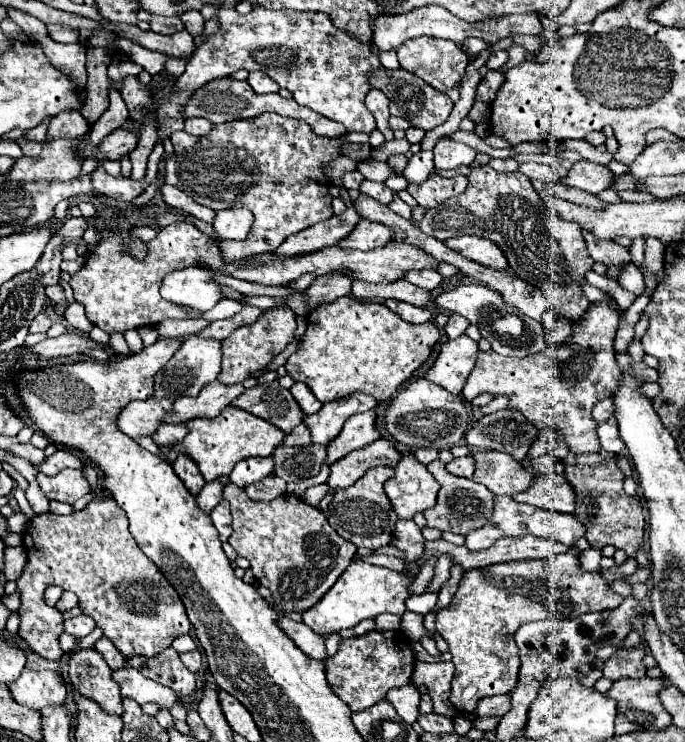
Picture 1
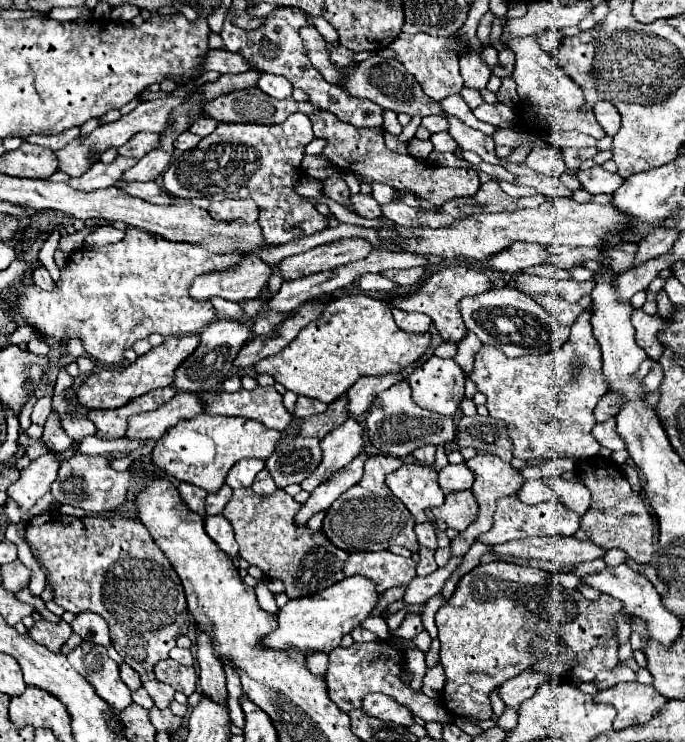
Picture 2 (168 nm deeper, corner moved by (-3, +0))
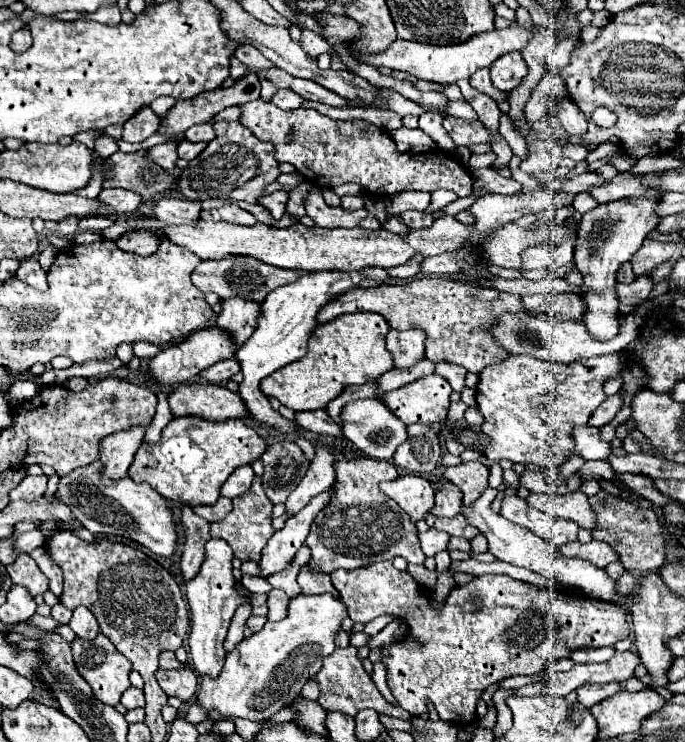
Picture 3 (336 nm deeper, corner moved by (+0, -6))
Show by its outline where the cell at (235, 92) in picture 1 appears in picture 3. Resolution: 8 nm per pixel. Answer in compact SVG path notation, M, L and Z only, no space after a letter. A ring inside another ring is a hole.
M256 99L242 105L240 123L244 123L260 141L274 143L278 163L294 165L308 183L320 189L358 183L372 197L386 197L402 191L432 193L436 189L450 189L460 197L472 193L472 177L460 161L446 153L440 157L434 151L400 153L386 131L366 121L334 121L304 107L298 111L282 111L272 103ZM288 133L292 135L290 141Z

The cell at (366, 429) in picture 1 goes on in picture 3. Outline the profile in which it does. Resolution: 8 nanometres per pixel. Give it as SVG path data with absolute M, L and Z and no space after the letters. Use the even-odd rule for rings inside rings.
M320 445L316 447L316 457L310 463L304 479L286 499L286 515L288 517L296 515L300 509L304 509L310 503L312 497L328 491L332 483L334 483L334 455L328 451L328 447Z

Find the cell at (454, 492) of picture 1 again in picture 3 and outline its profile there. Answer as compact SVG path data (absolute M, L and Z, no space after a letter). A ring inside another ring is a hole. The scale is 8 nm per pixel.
M456 515L452 519L436 519L434 527L450 533L452 537L464 537L468 541L478 535L478 531L474 531L474 527L470 527L470 523L466 523L466 519L462 519L462 515Z

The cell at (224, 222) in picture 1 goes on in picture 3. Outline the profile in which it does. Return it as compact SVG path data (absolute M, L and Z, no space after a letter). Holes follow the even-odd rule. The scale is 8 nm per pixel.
M224 205L224 207L212 209L212 211L204 209L200 213L200 217L204 221L212 219L212 221L226 221L226 223L236 223L236 225L246 225L246 227L252 227L256 223L256 219L248 211L240 209L238 205Z

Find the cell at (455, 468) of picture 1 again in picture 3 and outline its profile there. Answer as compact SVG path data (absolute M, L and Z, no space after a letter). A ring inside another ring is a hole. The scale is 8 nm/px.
M446 483L444 491L436 493L436 505L432 507L434 517L456 517L460 513L462 495L458 493L458 487L452 487L452 483Z

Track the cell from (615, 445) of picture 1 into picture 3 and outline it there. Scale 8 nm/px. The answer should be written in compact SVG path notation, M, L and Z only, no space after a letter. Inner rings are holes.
M584 425L584 427L574 427L572 429L572 439L574 439L574 449L572 453L590 461L590 459L606 459L612 453L610 443L602 443L598 429Z

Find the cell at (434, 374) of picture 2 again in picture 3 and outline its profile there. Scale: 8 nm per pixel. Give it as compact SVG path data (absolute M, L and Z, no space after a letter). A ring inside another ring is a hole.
M438 373L384 393L382 403L406 425L438 423L448 415L452 387Z

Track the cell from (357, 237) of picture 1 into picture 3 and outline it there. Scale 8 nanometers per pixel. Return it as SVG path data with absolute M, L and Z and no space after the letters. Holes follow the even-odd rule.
M230 255L226 259L220 261L202 261L196 271L192 273L192 283L194 287L198 287L202 293L216 293L220 299L228 299L228 297L242 297L242 299L250 299L250 301L264 301L266 295L282 285L292 283L294 279L298 279L304 271L290 271L290 269L280 269L268 263L262 263L254 257L246 257L246 255Z

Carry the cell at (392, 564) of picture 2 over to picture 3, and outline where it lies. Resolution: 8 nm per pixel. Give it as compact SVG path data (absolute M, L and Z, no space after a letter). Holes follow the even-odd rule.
M390 561L354 571L334 571L330 577L348 609L348 617L354 623L368 623L380 615L392 615L406 621L410 629L408 637L404 641L384 645L380 659L386 665L386 683L400 707L410 715L422 715L428 713L428 703L432 703L442 721L460 725L474 723L476 701L492 683L512 675L540 673L548 661L568 657L574 649L614 645L630 633L626 611L616 603L572 597L558 593L552 587L536 587L516 581L508 575L480 575L462 587L454 587L440 609L432 609L432 599L424 593L424 587L418 585L408 571L396 571Z

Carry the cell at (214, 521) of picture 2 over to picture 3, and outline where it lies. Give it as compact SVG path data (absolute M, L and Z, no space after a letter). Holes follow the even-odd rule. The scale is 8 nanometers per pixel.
M212 539L206 543L206 563L202 565L202 571L186 583L186 595L188 595L188 605L190 605L190 655L192 655L192 665L200 675L218 675L224 663L224 639L228 633L228 625L234 617L234 611L238 605L244 605L244 601L236 595L234 591L234 577L232 577L232 549L226 541Z

